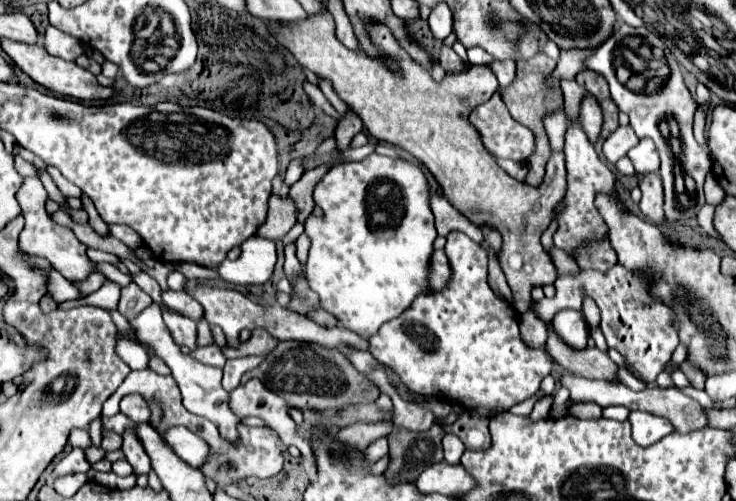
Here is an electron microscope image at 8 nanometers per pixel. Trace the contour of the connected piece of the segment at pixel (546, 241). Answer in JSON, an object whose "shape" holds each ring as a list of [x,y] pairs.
{"shape":[[[554,217],[552,223],[550,223],[549,227],[541,235],[541,244],[548,254],[550,250],[554,247],[553,235],[556,232],[556,229],[558,229],[558,223],[556,221],[556,217]]]}

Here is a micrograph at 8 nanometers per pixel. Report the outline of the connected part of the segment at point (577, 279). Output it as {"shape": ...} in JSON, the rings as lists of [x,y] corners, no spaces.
{"shape":[[[614,265],[608,273],[598,271],[580,271],[574,277],[560,275],[556,281],[556,297],[542,299],[534,303],[534,313],[550,323],[560,309],[580,309],[582,297],[590,295],[602,313],[602,333],[608,347],[618,349],[634,371],[642,375],[646,383],[654,383],[658,373],[664,371],[664,365],[670,361],[672,351],[678,347],[678,335],[672,327],[672,311],[662,303],[654,301],[648,295],[648,279],[626,271],[622,265]]]}

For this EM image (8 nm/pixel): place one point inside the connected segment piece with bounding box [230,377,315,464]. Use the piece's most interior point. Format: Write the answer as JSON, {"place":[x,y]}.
{"place":[250,397]}

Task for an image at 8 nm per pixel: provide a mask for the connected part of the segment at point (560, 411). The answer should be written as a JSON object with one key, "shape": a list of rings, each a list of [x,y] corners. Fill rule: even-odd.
{"shape":[[[560,387],[552,397],[554,397],[554,401],[552,401],[552,409],[550,409],[548,417],[558,419],[562,415],[568,415],[568,391],[564,387]]]}

